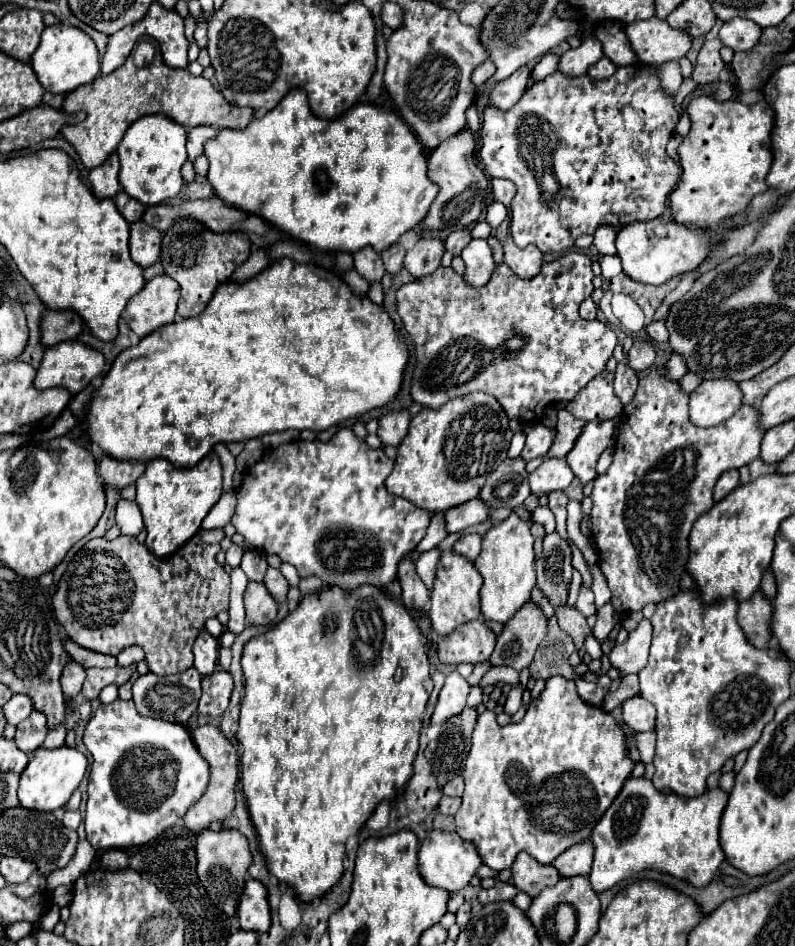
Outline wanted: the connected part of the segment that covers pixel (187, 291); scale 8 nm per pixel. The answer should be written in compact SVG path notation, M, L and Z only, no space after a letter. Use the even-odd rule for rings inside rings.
M181 217L179 221L175 221L163 233L161 263L165 273L181 285L181 299L177 313L183 319L199 315L207 307L217 285L227 281L233 275L233 271L249 257L249 253L251 253L251 241L243 231L213 233L203 223L189 217Z

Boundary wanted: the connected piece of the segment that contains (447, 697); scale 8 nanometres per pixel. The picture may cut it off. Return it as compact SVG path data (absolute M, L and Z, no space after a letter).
M451 671L445 679L445 685L439 693L439 699L437 699L437 707L433 711L433 717L431 717L431 723L443 723L447 721L449 717L457 715L463 711L465 707L465 701L467 701L467 695L469 695L469 683L465 677L461 677L455 671Z

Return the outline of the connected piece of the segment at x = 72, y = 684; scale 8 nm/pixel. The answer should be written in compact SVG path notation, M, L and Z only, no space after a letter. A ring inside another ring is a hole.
M69 659L69 663L65 665L65 669L61 673L61 679L59 679L63 693L73 699L81 691L83 681L85 681L85 669L77 661Z

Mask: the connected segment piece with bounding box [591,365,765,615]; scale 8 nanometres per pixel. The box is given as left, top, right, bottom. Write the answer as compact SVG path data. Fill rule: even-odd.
M665 365L661 367L655 367L649 371L647 377L639 379L639 387L637 387L637 393L633 397L633 401L629 405L625 405L619 421L617 421L617 439L615 439L615 455L613 455L613 463L611 467L607 469L607 473L599 475L595 479L595 485L593 485L593 491L591 491L591 499L593 499L593 509L591 509L591 523L593 523L593 531L591 531L591 541L597 549L597 555L599 555L599 569L603 571L603 575L607 577L607 583L609 583L609 589L611 589L611 605L617 609L617 613L621 615L631 615L635 611L641 611L647 603L661 603L665 599L669 599L671 595L675 595L679 591L679 577L685 569L685 561L689 559L689 533L691 533L691 527L693 523L697 521L697 517L701 517L705 511L709 511L715 501L713 501L713 485L715 481L719 479L721 473L729 471L729 469L739 469L741 465L747 465L751 463L759 451L761 451L761 441L763 441L763 435L765 435L765 429L759 425L759 409L757 407L751 407L751 405L743 405L731 419L727 419L725 423L719 423L715 427L709 427L709 429L701 429L697 425L691 423L689 419L689 395L681 389L681 383L679 381L673 381L669 377L665 377L667 369Z

